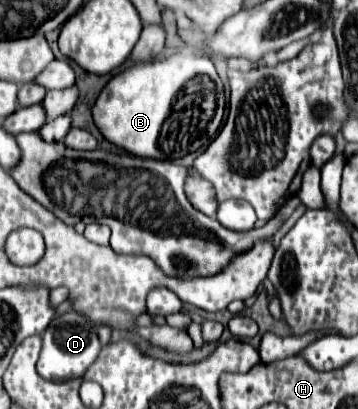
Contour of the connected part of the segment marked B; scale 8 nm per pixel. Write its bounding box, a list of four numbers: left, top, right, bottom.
[93,54,223,160]

